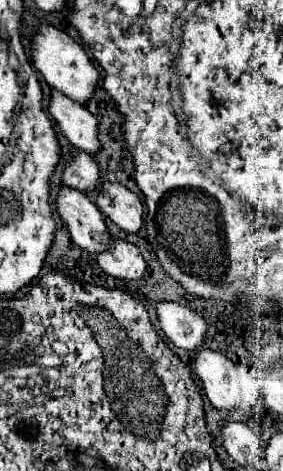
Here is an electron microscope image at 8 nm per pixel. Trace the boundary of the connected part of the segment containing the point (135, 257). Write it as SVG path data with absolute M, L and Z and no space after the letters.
M116 240L108 252L102 252L98 264L108 276L122 280L140 280L146 272L146 260L140 250L124 240Z

